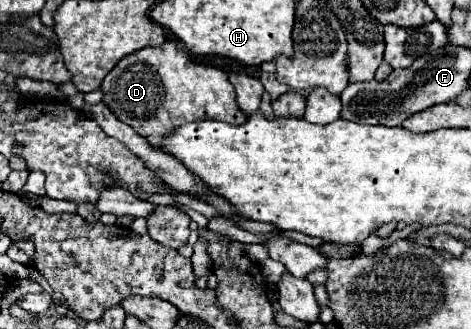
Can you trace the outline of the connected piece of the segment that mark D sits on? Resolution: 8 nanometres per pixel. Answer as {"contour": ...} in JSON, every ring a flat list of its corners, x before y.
{"contour":[[165,42,157,48,141,48,125,56,103,78,101,92,103,104,155,148,167,132,191,120,219,120,227,124,247,122,247,116,237,106,235,90,227,74,213,66,193,64,189,54,177,42]]}

